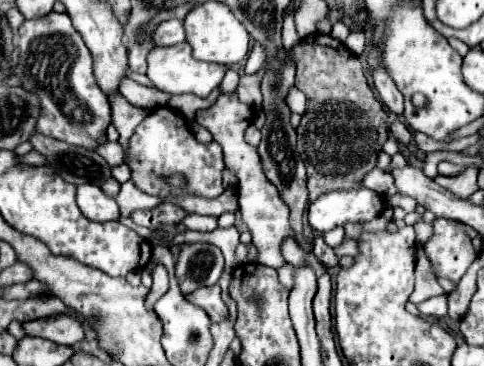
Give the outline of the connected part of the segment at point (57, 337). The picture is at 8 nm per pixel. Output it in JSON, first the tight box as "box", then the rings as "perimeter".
{"box":[22,314,84,346],"perimeter":[[[68,314],[50,316],[46,320],[24,322],[22,326],[28,336],[46,338],[54,344],[64,344],[64,346],[74,346],[76,342],[80,342],[84,338],[82,322],[74,316],[68,316]]]}

